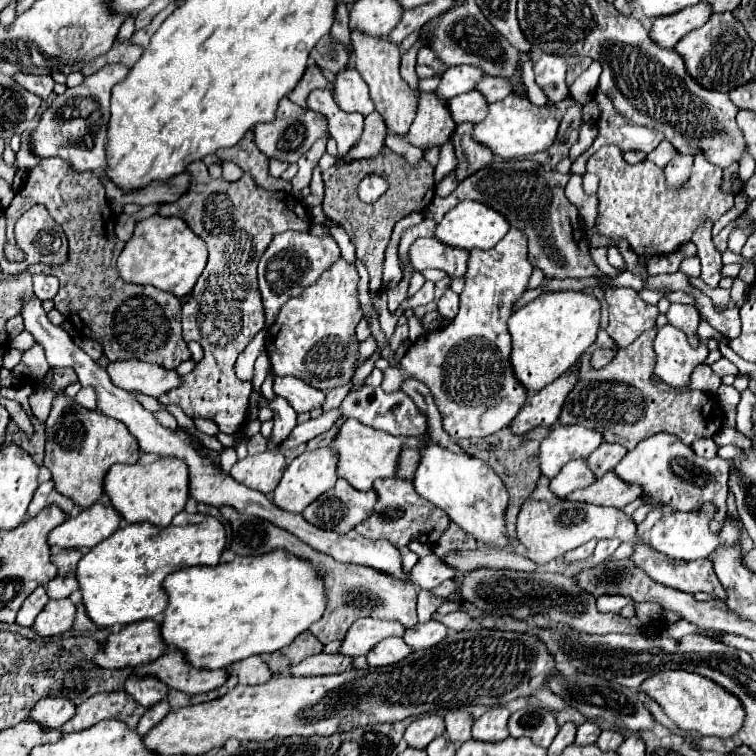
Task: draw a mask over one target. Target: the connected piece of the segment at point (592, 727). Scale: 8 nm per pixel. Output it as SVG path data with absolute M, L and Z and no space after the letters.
M586 721L586 723L582 723L582 725L578 727L576 743L578 743L578 745L592 745L592 743L596 743L600 731L602 731L602 729L600 729L596 723Z

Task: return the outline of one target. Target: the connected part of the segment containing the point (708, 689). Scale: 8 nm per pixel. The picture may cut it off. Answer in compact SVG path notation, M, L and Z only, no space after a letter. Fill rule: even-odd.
M662 671L654 677L648 677L640 687L638 693L644 693L652 697L662 711L684 731L690 731L694 735L706 737L714 735L720 739L728 739L738 733L738 729L744 723L744 711L742 703L730 695L724 689L718 689L718 685L702 675L690 673L690 671Z

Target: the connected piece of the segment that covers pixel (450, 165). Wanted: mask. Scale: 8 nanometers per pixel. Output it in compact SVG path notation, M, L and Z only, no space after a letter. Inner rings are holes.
M452 141L442 147L440 151L440 161L436 165L436 171L434 171L434 179L436 183L442 181L446 175L450 175L450 171L454 171L454 165L456 165L456 155L454 155L454 149L452 149Z

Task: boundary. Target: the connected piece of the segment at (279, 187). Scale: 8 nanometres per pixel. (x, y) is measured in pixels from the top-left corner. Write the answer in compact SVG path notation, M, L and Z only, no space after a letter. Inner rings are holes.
M250 129L244 139L230 147L230 149L218 149L216 155L224 161L234 161L236 165L240 165L244 171L252 173L254 181L270 191L290 191L290 183L286 183L284 179L274 179L268 173L268 157L256 147L254 143L254 131Z

